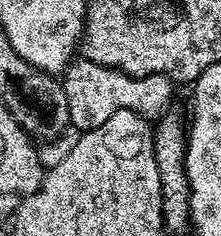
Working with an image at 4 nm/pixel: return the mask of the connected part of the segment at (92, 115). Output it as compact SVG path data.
M82 57L69 63L63 74L63 85L70 108L69 125L74 131L84 132L99 128L116 110L127 109L136 114L143 114L150 120L160 119L170 109L173 102L175 83L166 74L148 74L135 76L124 74L103 64L95 64L91 59Z

